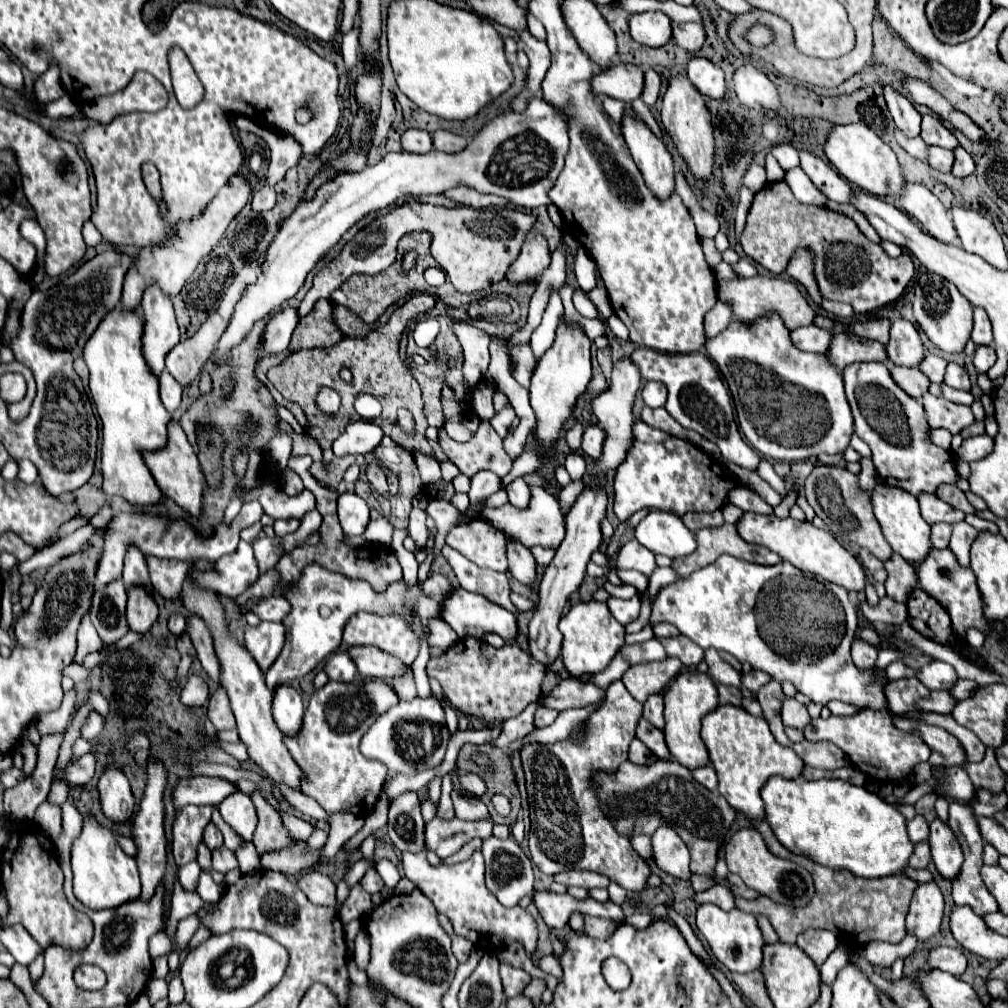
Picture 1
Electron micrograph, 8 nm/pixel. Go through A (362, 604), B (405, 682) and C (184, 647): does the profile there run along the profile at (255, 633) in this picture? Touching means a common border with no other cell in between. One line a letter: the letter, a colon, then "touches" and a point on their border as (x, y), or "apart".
A: touches (282, 646)
B: apart
C: apart

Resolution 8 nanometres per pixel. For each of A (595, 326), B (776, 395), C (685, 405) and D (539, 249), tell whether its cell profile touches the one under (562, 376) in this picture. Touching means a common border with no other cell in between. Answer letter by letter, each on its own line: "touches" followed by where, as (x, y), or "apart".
A: touches (585, 331)
B: apart
C: apart
D: apart

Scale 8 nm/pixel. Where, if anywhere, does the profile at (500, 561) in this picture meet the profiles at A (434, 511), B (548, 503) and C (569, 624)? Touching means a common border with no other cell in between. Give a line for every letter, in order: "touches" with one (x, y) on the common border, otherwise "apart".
A: touches (447, 533)
B: touches (493, 524)
C: apart

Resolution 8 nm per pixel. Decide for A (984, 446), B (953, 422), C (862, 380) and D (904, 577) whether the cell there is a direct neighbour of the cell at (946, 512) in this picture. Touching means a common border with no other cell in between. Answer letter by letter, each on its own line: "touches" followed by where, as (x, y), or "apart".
A: apart
B: apart
C: touches (926, 493)
D: apart

